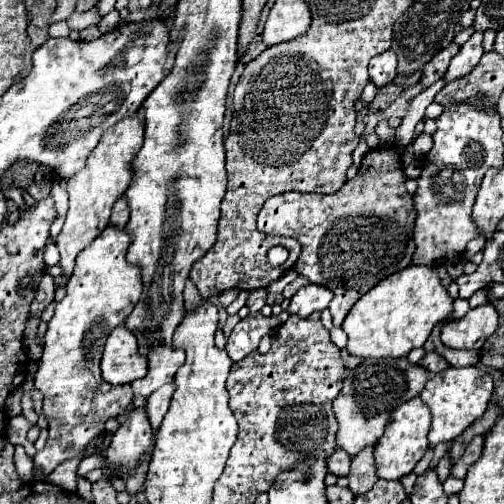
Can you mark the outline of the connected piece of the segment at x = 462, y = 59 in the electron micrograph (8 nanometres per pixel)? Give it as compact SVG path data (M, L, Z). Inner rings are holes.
M476 31L468 43L464 43L458 51L458 55L450 61L450 67L444 75L444 81L446 83L452 83L454 79L462 79L466 77L480 61L480 57L484 55L484 49L482 49L482 33Z

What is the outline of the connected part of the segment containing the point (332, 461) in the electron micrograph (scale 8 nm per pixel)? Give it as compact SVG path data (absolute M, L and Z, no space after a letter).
M336 449L330 457L328 457L328 469L332 475L336 477L346 477L350 471L350 457L346 451Z

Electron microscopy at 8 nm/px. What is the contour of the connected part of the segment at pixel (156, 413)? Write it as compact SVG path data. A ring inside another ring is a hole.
M174 383L170 385L164 385L162 389L158 389L156 393L152 393L148 399L146 399L146 409L148 409L148 417L150 417L150 423L154 429L160 427L162 423L162 417L166 415L168 407L170 407L170 397L174 393Z

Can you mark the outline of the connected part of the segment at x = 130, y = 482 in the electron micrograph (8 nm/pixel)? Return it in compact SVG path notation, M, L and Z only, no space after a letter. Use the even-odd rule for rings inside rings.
M150 449L150 453L142 459L142 463L138 463L138 469L134 469L134 475L130 475L130 477L126 479L126 487L128 487L128 493L130 493L130 495L138 495L138 493L140 493L140 487L144 485L144 477L146 477L146 473L148 473L150 455L152 455L152 449Z

